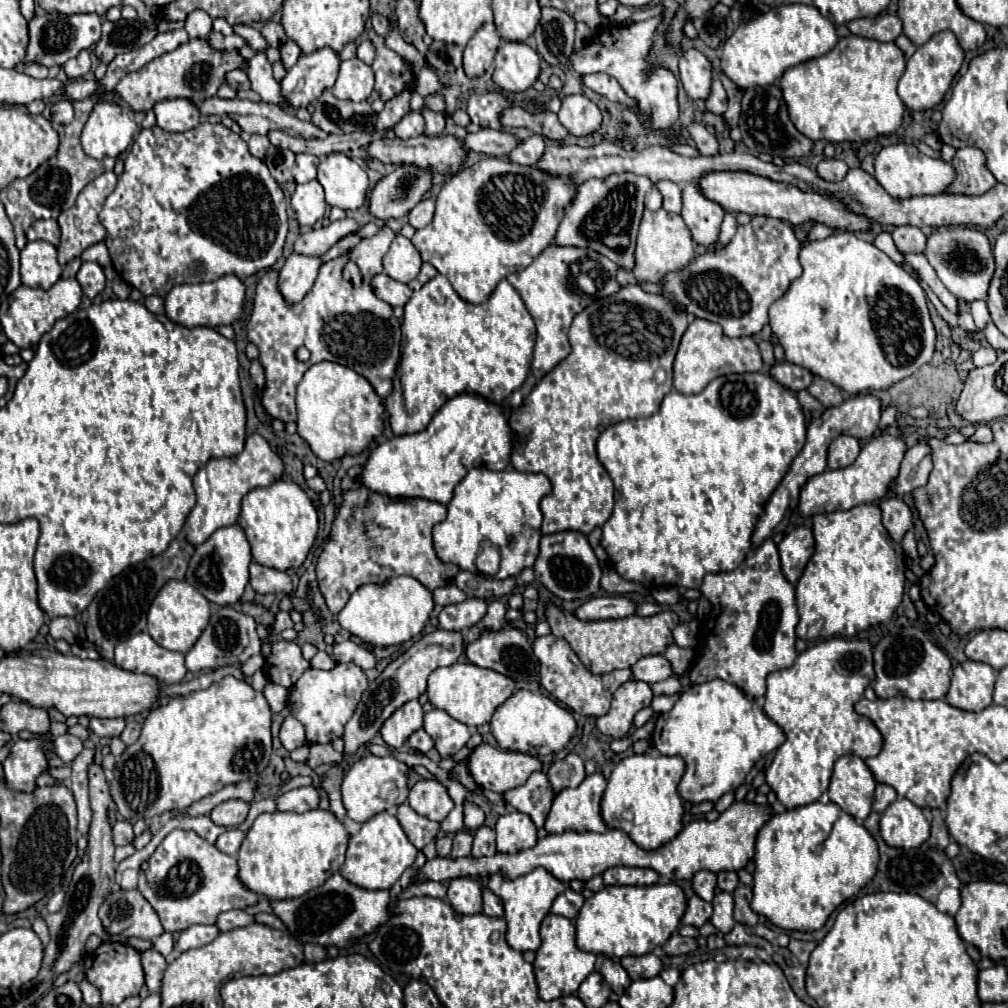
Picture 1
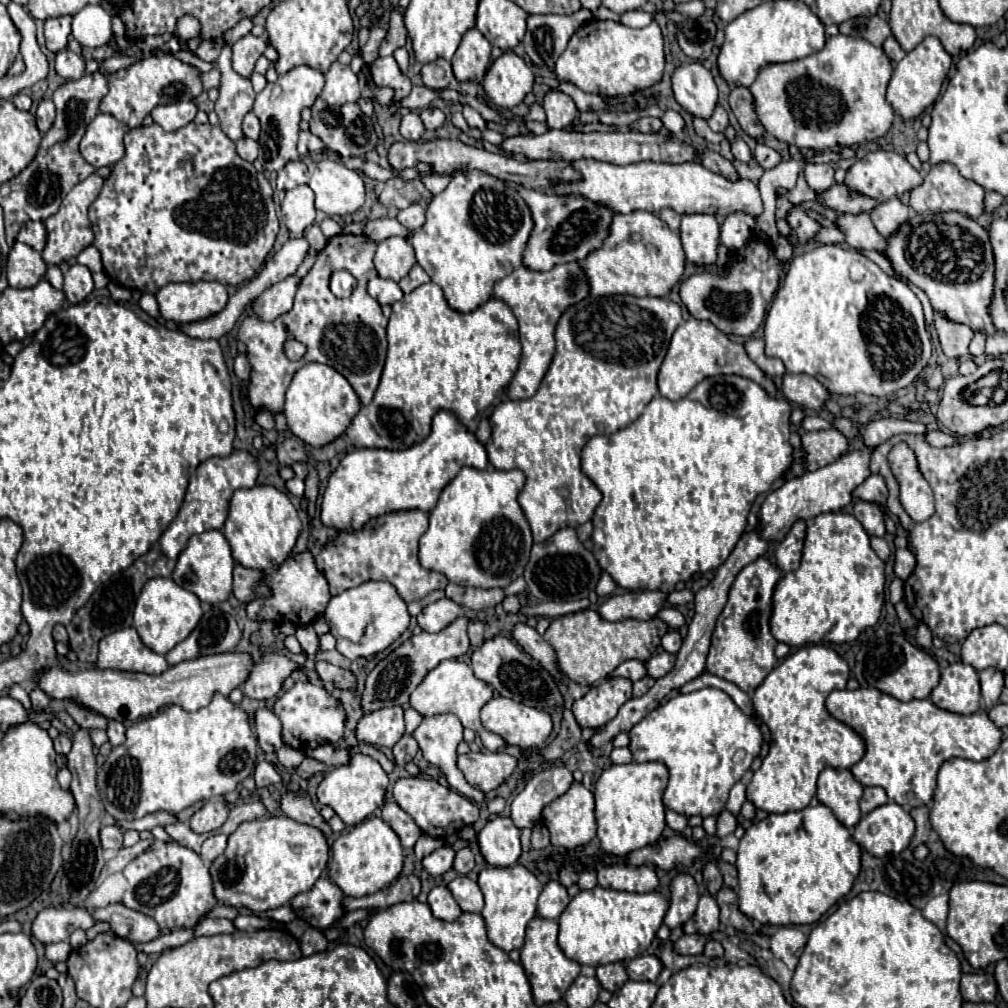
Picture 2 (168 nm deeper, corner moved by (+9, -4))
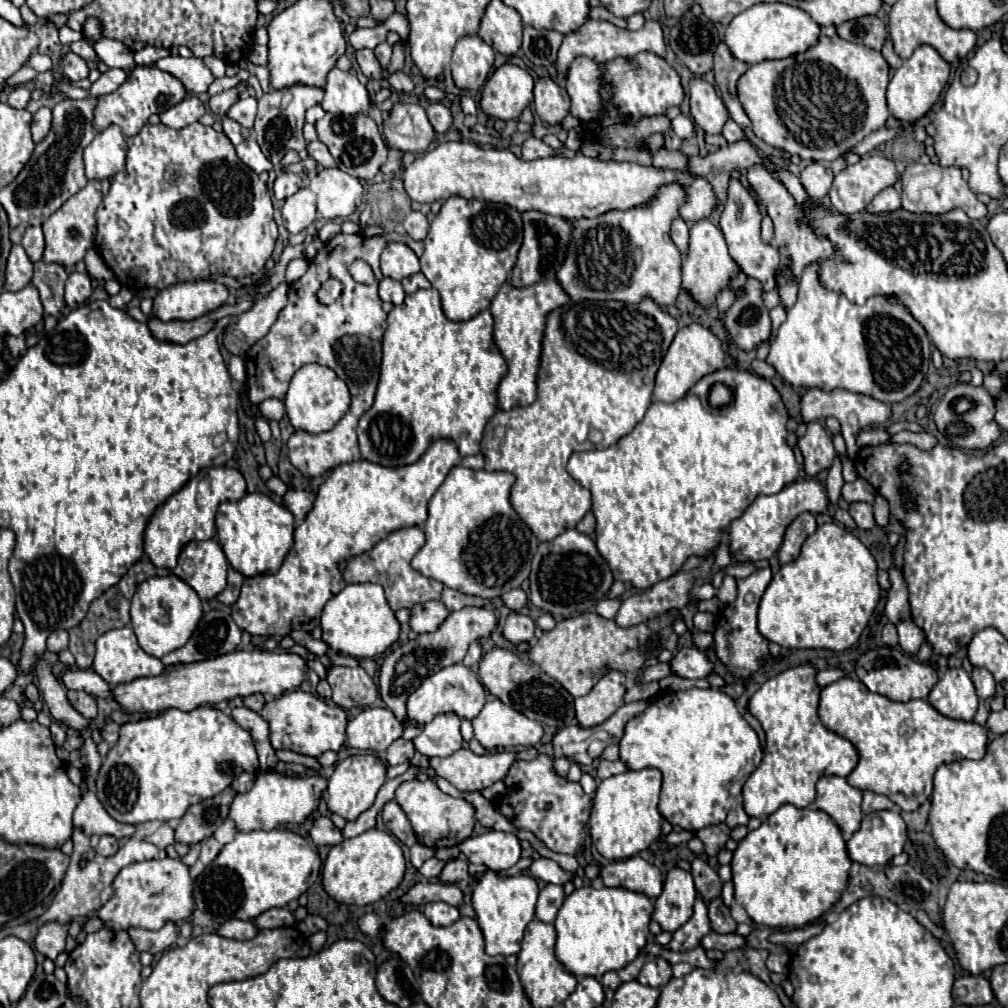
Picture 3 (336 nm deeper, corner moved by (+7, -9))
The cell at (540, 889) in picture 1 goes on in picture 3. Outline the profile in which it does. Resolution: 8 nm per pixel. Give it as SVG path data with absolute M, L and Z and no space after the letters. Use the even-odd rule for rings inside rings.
M488 870L476 884L472 892L472 904L476 910L476 920L480 924L480 930L484 930L486 940L486 952L490 956L502 954L518 954L524 930L528 922L534 918L534 908L538 900L538 884L532 876L516 874L516 876L500 876L492 870Z

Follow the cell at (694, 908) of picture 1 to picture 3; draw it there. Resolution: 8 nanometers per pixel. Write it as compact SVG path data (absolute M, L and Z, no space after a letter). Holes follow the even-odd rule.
M672 868L666 876L662 894L654 902L654 920L666 932L676 932L692 916L696 888L692 874L682 868Z

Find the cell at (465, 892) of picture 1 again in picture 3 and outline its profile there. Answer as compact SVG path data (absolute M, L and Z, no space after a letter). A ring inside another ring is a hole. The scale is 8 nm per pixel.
M430 902L426 908L424 908L424 914L428 916L428 920L434 924L434 926L450 926L454 924L458 918L460 918L460 912L458 908L446 904L446 902Z

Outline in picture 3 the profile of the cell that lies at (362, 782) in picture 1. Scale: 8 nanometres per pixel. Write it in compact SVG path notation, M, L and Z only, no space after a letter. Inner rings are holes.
M374 754L350 756L336 764L334 774L328 780L328 788L324 794L326 806L330 812L342 816L344 820L356 820L362 812L372 808L374 798L384 782L386 782L386 766L378 756L374 756Z

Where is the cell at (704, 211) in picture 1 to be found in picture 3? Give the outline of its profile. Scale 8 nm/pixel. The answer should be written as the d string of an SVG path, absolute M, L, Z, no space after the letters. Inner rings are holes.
M698 220L690 228L690 248L682 262L682 288L690 290L694 300L702 306L710 306L716 300L720 288L724 288L736 274L736 262L730 258L722 230L710 220Z

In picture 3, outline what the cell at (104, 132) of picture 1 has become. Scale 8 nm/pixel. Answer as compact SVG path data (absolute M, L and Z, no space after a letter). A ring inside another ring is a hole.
M108 126L98 132L94 140L84 148L84 166L90 180L112 178L126 162L126 140L118 126Z

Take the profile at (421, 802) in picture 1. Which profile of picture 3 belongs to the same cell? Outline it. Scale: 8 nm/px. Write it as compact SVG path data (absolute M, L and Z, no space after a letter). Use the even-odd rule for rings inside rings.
M432 780L402 782L396 788L396 802L406 812L408 820L412 822L412 828L418 836L418 842L424 846L430 846L436 850L446 848L446 846L456 846L462 840L466 840L474 830L476 808L464 798L454 798L454 796L444 794Z

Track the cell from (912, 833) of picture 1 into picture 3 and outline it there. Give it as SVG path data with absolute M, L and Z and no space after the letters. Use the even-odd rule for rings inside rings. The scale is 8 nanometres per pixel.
M880 810L866 814L860 830L848 840L848 854L864 866L884 866L902 854L908 830L898 812Z

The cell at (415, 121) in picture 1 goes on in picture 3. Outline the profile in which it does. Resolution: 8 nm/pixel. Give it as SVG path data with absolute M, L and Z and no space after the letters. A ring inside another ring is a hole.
M396 104L384 122L388 146L402 152L422 152L434 138L426 112L418 104Z

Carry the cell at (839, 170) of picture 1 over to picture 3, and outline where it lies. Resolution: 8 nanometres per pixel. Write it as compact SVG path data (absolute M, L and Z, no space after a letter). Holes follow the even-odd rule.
M812 162L808 164L804 170L802 170L802 176L800 176L806 192L814 198L814 200L824 200L832 188L832 180L834 180L834 174L828 166L824 164L818 164L818 162Z

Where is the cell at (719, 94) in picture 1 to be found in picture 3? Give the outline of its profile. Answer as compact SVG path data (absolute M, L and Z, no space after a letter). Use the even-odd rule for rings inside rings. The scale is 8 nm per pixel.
M728 118L726 124L724 124L724 128L722 128L722 136L724 136L728 142L736 142L736 140L744 138L744 130L742 130L732 118Z

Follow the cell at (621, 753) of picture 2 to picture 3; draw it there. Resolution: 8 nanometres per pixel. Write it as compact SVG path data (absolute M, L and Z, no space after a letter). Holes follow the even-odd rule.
M600 760L600 766L598 766L598 778L604 780L604 778L610 778L614 774L622 774L624 770L628 770L628 766L622 762L622 760L616 760L616 762L610 762L610 760Z

